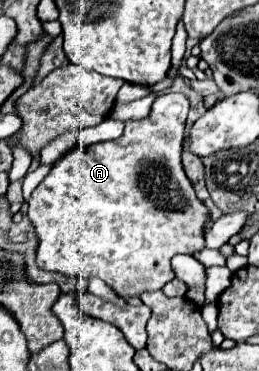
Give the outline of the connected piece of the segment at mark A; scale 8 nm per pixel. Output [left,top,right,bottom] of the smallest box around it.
[28,93,212,297]

